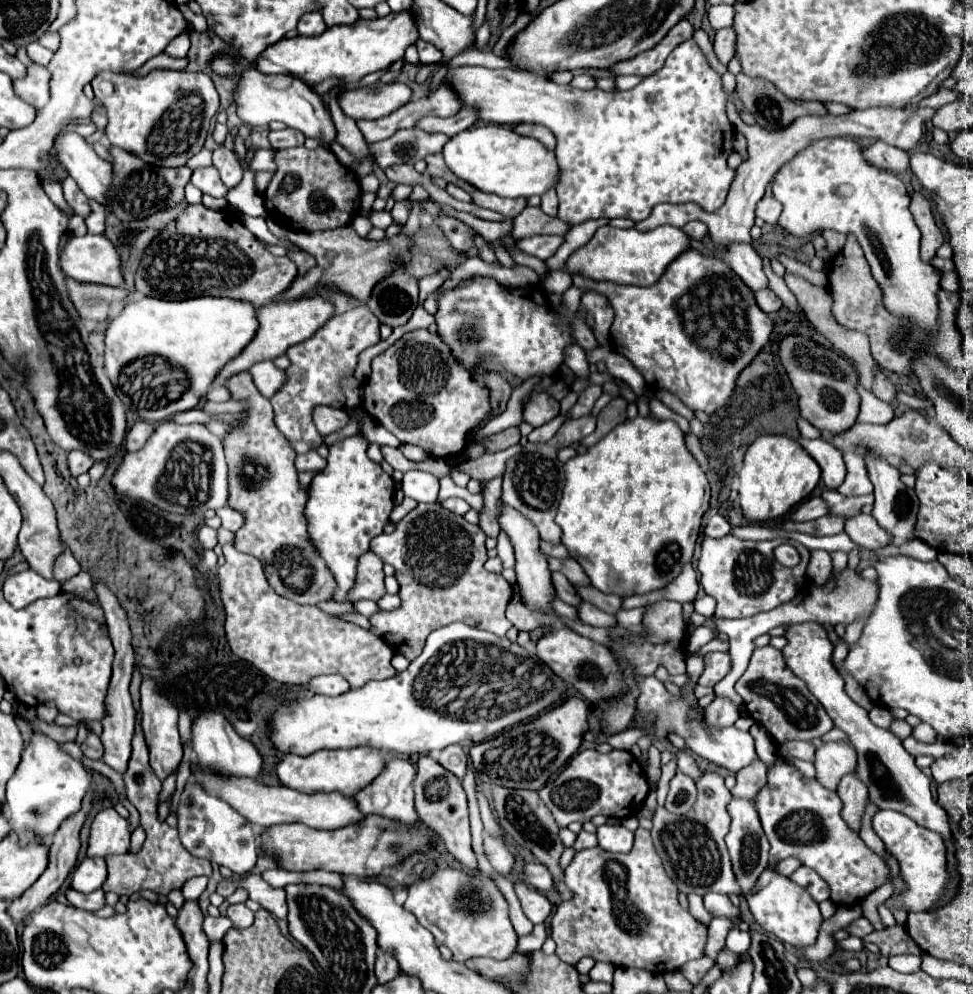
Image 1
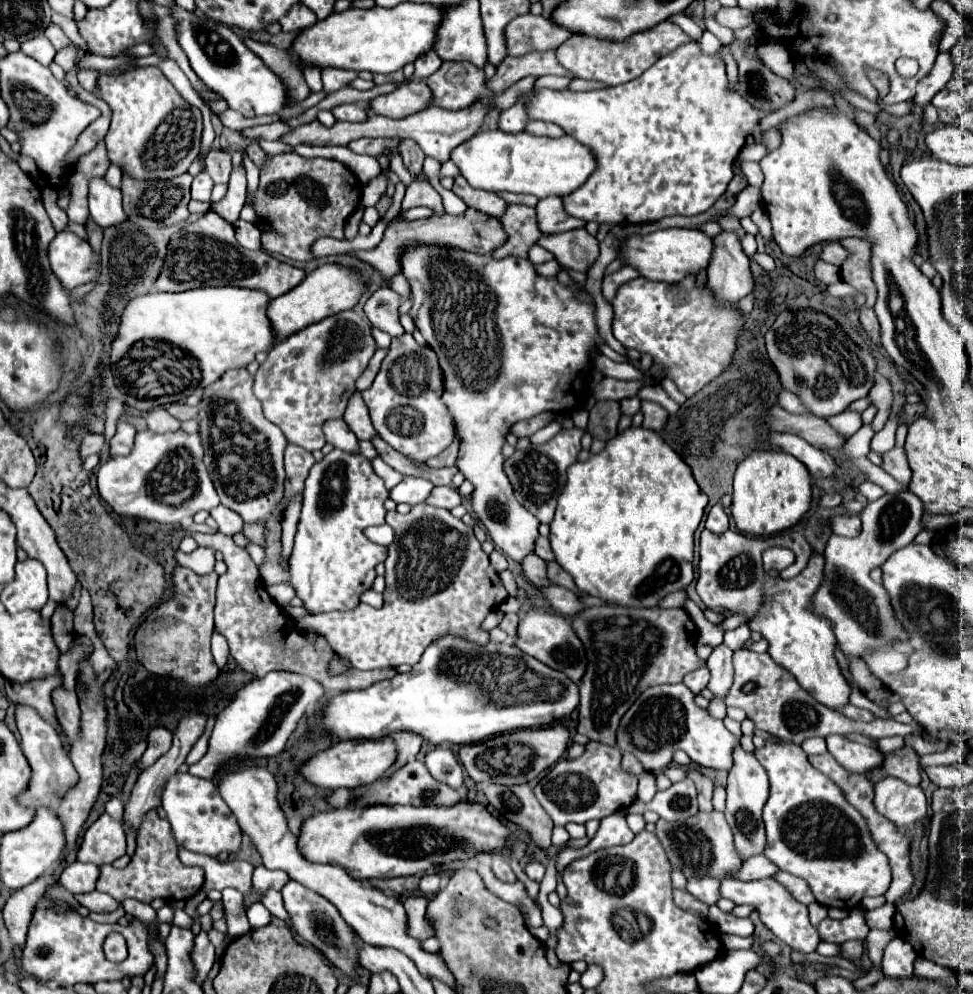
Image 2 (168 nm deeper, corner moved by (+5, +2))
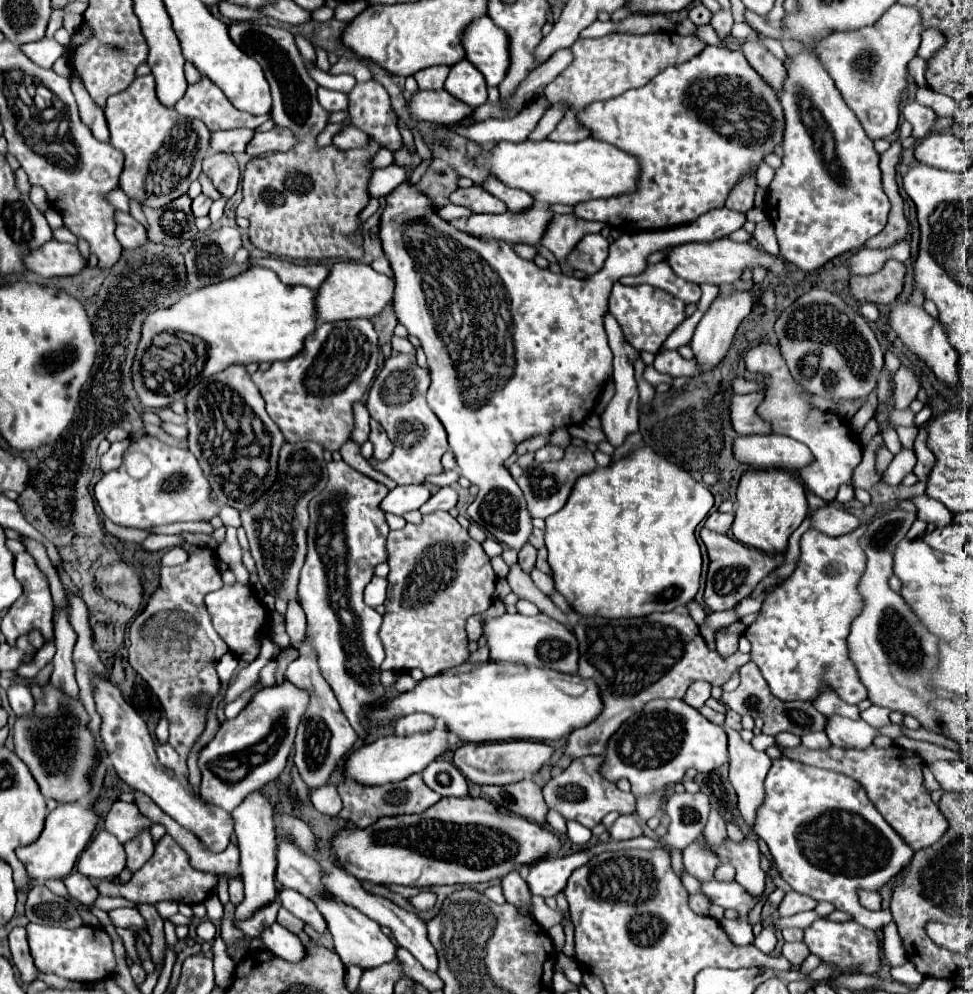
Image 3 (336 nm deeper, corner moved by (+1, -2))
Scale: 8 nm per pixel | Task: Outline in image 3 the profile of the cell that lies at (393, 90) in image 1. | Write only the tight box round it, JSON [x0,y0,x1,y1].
[410,91,474,125]

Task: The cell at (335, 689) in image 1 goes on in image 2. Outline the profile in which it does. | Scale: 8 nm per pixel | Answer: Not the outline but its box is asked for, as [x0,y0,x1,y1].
[188,671,324,779]

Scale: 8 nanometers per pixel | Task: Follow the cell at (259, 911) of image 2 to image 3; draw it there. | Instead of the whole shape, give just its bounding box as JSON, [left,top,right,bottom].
[262,923,304,963]

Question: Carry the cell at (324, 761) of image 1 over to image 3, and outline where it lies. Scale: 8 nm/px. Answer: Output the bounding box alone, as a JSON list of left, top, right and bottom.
[344,727,448,785]

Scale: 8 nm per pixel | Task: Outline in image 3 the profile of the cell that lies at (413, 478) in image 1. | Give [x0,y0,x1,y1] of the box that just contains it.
[380,485,430,515]

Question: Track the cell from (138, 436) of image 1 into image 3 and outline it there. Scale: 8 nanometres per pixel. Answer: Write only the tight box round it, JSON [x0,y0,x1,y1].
[100,439,130,473]

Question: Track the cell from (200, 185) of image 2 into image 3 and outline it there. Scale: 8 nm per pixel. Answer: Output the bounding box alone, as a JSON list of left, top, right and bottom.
[192,195,212,217]

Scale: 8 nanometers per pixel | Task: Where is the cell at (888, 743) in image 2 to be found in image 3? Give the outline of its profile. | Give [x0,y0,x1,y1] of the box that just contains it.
[860,707,890,727]

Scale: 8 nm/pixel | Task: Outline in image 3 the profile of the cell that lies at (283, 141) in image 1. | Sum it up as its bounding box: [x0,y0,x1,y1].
[210,129,254,153]

